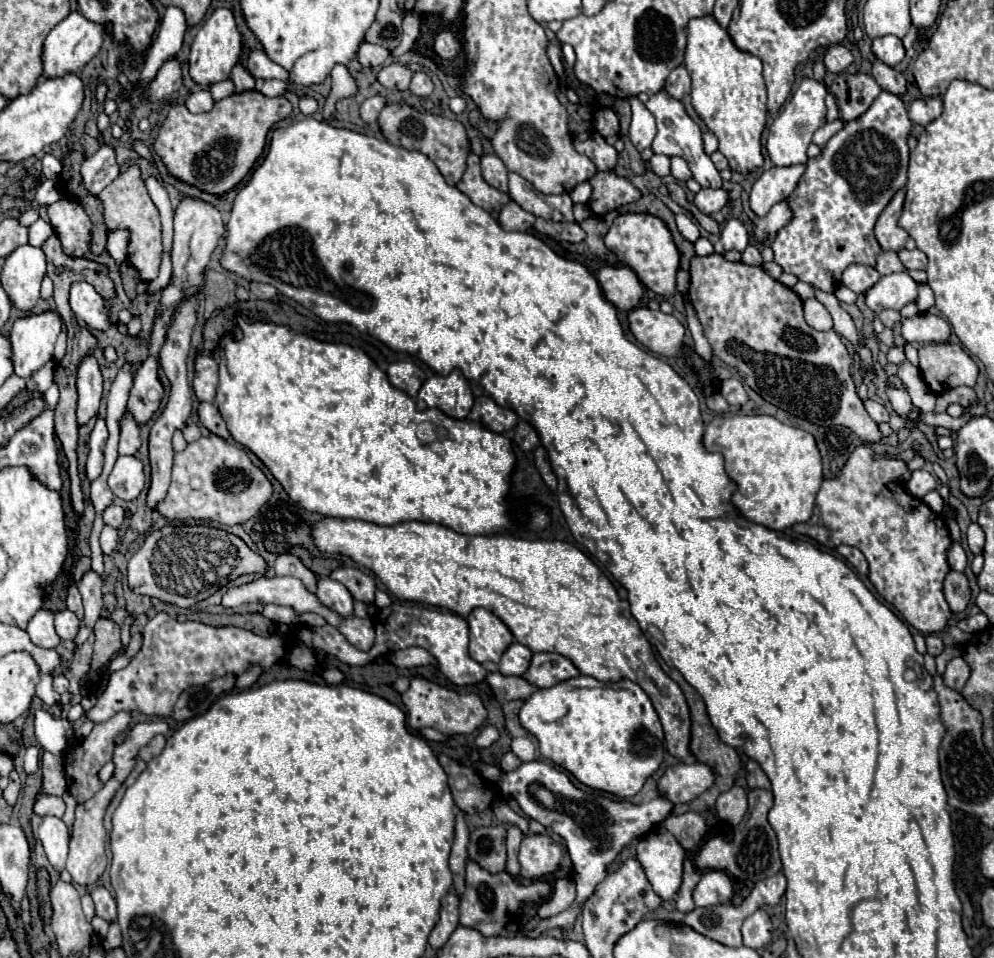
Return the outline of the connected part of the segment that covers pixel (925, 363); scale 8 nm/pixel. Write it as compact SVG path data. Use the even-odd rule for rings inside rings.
M930 343L918 349L920 373L928 383L928 389L936 395L958 387L976 385L978 365L972 357L954 343Z

